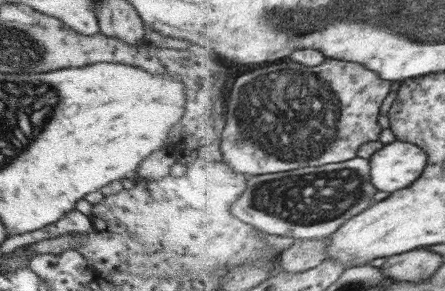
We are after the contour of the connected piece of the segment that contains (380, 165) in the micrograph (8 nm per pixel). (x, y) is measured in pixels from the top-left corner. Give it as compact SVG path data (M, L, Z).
M400 140L387 144L370 160L375 186L391 194L411 187L429 165L425 149Z

